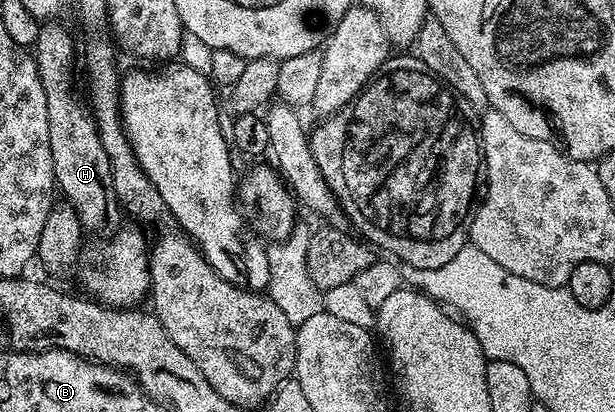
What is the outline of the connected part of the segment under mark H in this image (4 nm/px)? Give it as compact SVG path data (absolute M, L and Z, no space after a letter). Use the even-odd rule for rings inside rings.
M56 20L41 25L34 47L34 57L42 88L46 92L46 116L50 124L50 156L54 160L54 176L59 193L78 212L78 220L85 231L104 234L121 225L122 211L116 201L114 184L110 176L110 160L102 148L96 122L89 107L76 99L72 91L72 61L77 61L78 50L72 47L72 34Z

